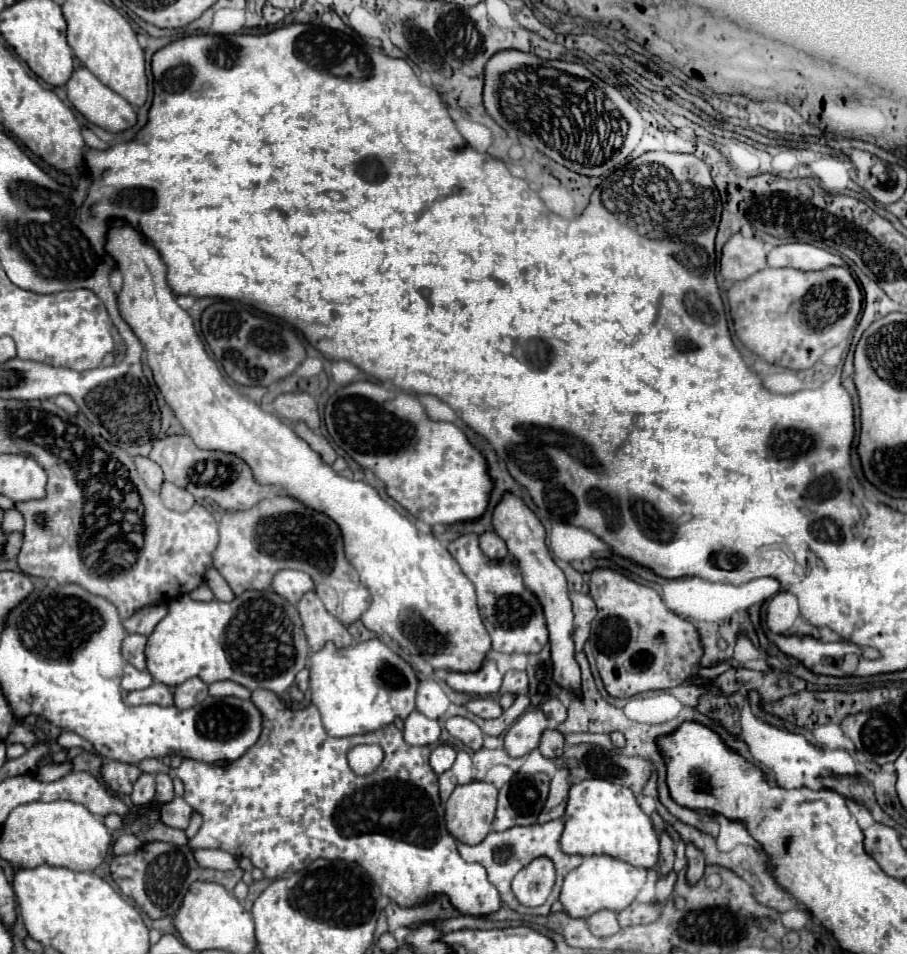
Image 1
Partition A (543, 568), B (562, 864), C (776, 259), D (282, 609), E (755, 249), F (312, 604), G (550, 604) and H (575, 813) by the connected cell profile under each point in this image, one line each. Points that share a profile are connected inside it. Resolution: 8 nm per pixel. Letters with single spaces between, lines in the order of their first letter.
A G
B
C
D
E
F
H

